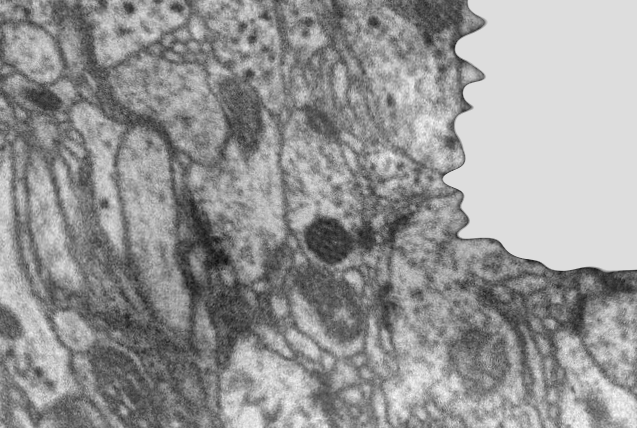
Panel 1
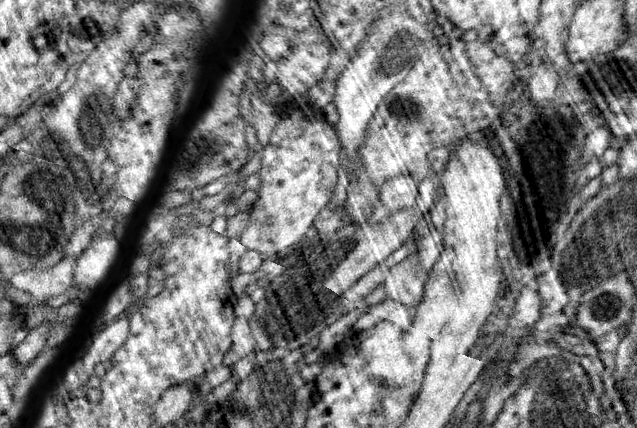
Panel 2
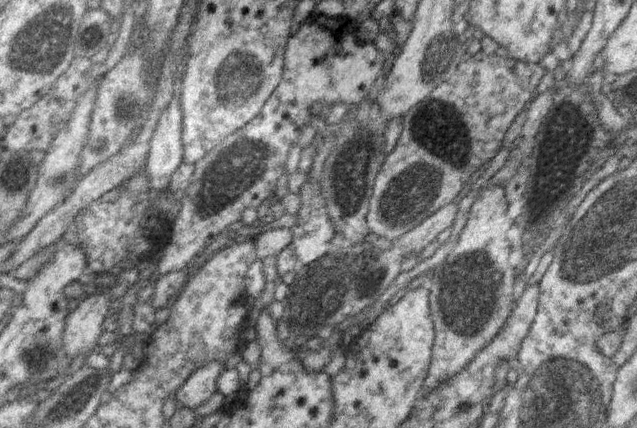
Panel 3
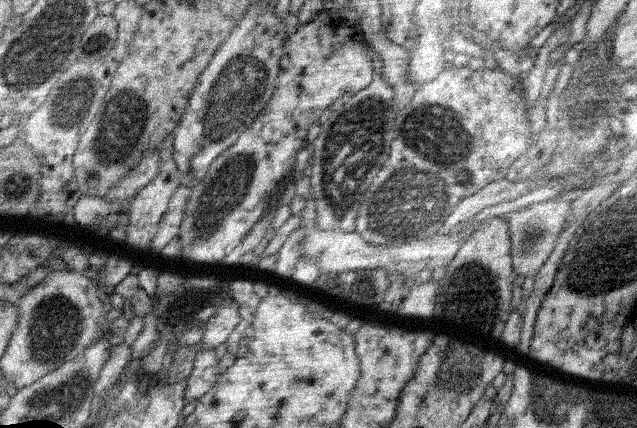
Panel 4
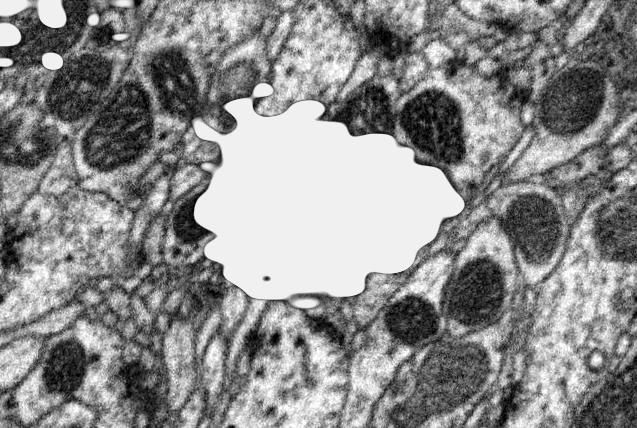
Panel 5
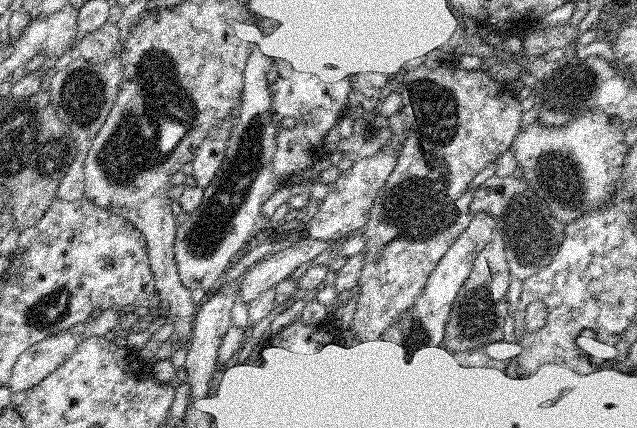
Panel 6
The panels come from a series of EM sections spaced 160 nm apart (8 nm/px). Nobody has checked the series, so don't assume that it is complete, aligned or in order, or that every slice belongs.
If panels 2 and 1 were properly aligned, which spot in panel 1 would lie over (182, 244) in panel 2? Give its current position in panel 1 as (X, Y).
(433, 251)

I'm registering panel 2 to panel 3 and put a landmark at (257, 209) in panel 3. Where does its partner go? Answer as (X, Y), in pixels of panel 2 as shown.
(232, 189)

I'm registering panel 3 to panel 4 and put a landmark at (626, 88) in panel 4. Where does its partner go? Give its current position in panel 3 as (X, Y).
(624, 82)

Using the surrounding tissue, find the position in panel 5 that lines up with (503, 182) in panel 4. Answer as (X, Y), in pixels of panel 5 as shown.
(496, 171)

